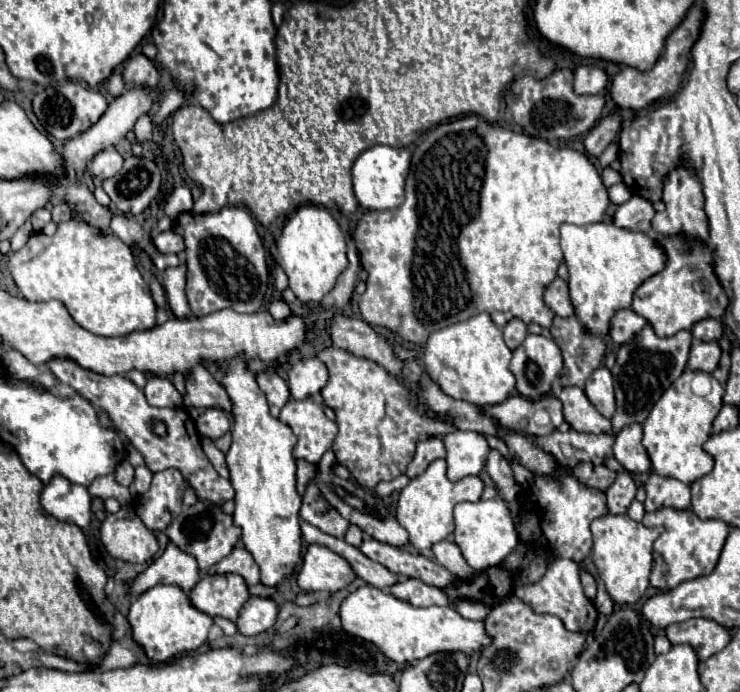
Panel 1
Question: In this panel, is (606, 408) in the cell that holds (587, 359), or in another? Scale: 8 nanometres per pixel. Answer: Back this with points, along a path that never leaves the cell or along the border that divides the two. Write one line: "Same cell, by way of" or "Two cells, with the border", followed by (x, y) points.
Two cells, with the border (584, 389), (586, 382), (588, 381), (588, 378), (590, 378), (590, 376), (601, 365), (603, 365)

